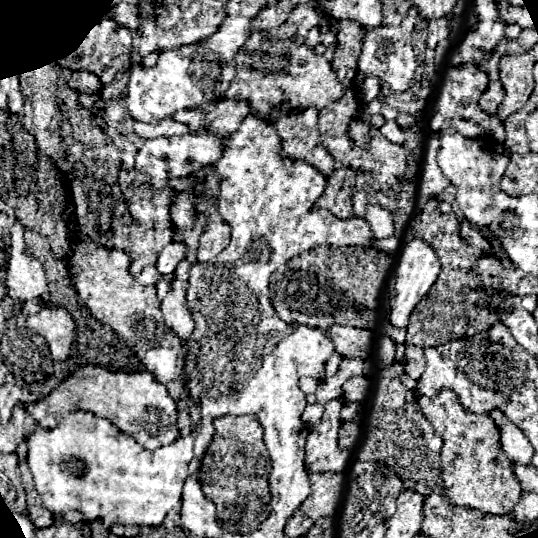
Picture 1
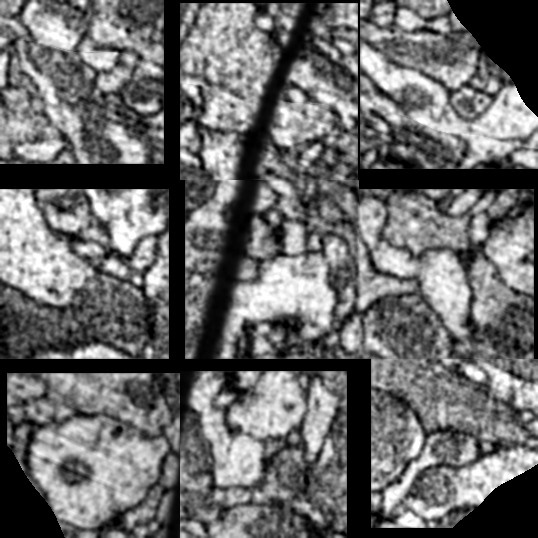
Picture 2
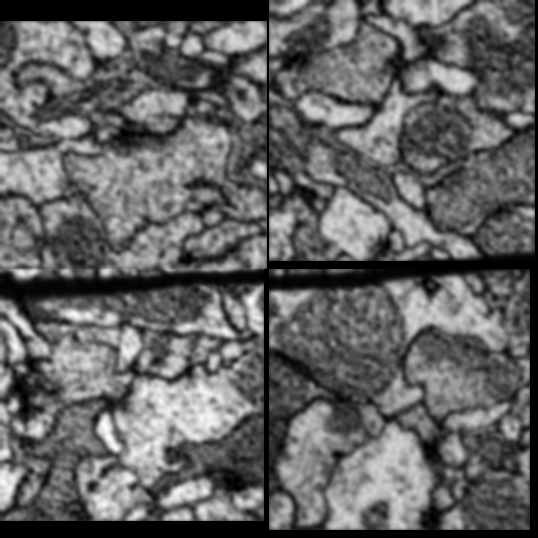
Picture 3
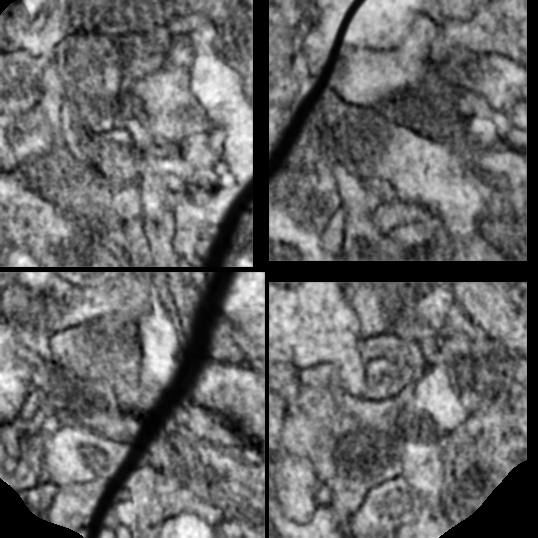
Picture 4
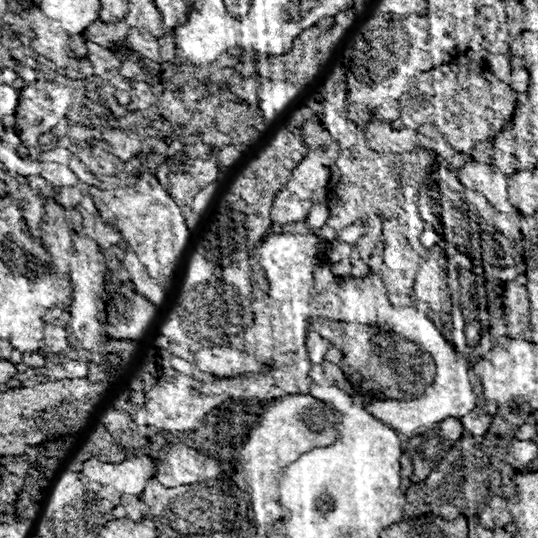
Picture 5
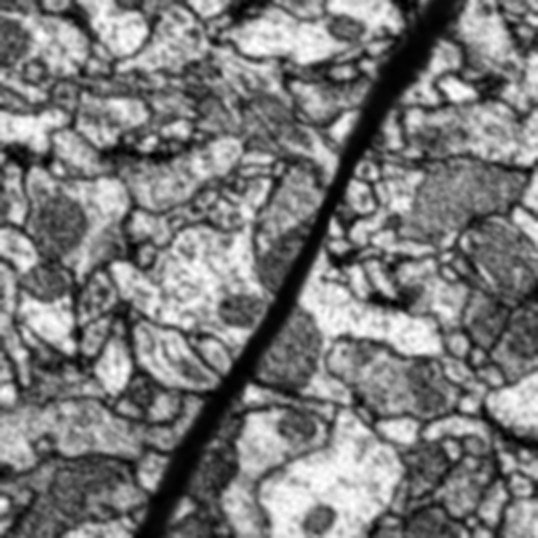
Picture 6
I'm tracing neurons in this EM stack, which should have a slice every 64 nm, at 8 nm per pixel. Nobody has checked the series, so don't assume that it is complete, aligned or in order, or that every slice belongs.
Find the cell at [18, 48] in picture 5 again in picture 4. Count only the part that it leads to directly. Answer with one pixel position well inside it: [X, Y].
[258, 485]

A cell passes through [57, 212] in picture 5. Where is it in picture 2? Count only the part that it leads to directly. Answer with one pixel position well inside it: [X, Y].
[151, 89]

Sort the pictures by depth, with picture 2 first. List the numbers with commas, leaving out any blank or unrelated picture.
2, 3, 4, 6, 1, 5

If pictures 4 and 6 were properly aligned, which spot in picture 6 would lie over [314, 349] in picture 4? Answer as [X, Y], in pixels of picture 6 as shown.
[164, 272]

